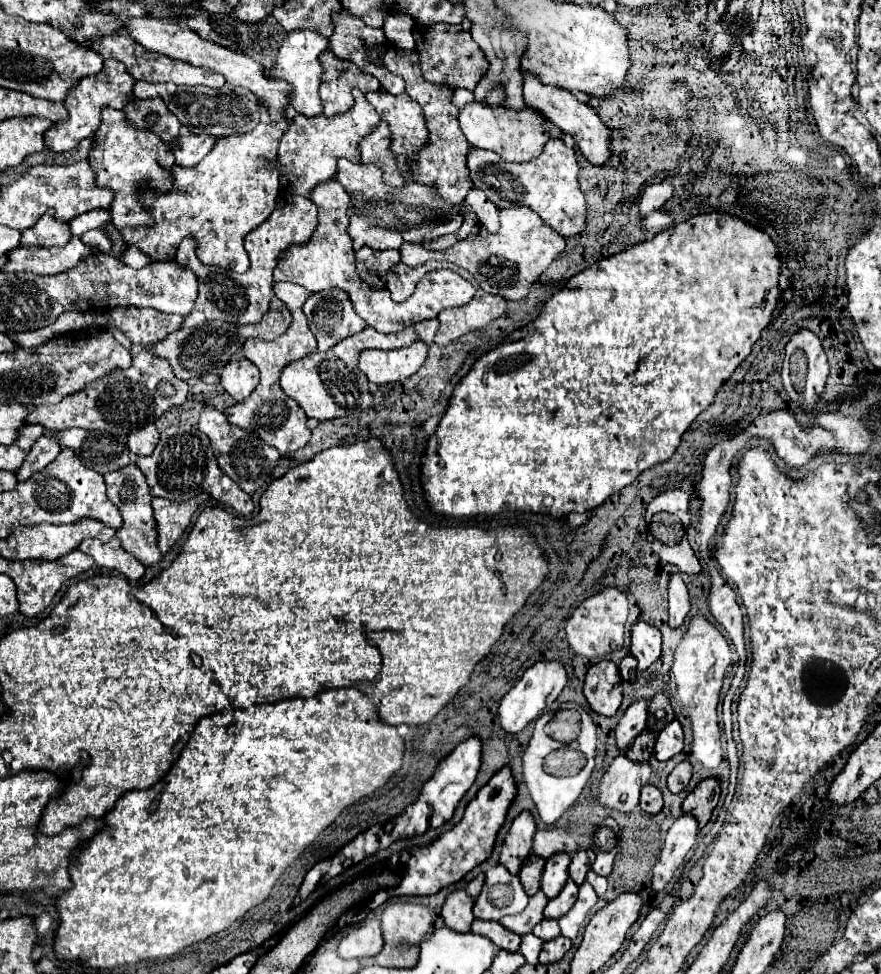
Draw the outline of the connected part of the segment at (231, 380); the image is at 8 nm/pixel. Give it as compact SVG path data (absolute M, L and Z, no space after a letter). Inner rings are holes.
M247 358L231 360L221 372L221 386L237 400L243 402L259 384L259 370Z

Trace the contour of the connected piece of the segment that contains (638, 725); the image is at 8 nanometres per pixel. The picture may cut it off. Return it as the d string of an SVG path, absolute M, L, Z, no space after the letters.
M647 700L633 702L625 710L623 718L619 720L619 724L615 728L617 746L623 748L623 750L629 748L631 740L635 740L635 736L647 728L647 718L649 718L649 702Z

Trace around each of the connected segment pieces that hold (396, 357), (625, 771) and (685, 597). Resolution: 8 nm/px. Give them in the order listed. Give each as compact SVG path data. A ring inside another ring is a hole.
M415 340L415 344L399 348L399 350L363 350L359 354L357 366L373 384L391 384L401 382L415 374L427 358L427 344Z
M619 754L599 786L599 802L619 812L631 812L639 804L639 792L651 778L649 762L631 762Z
M671 574L667 590L669 590L669 626L677 628L683 624L689 612L689 594L681 574Z

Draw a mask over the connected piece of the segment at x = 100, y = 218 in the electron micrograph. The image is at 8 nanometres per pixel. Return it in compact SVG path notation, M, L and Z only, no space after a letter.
M91 210L91 212L85 212L85 214L79 214L75 216L69 226L71 226L71 234L73 236L81 236L83 232L87 230L93 230L93 228L101 228L105 222L109 222L109 210Z

